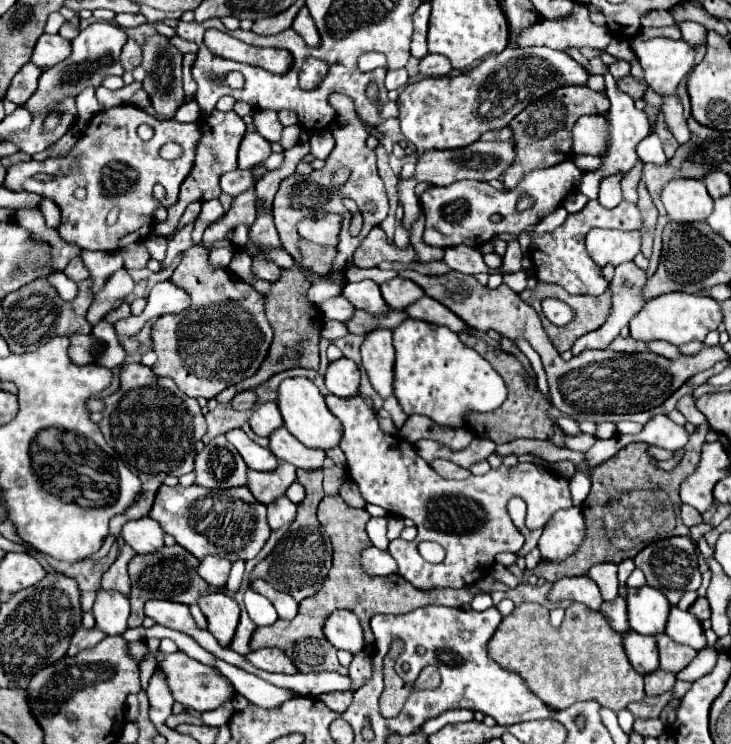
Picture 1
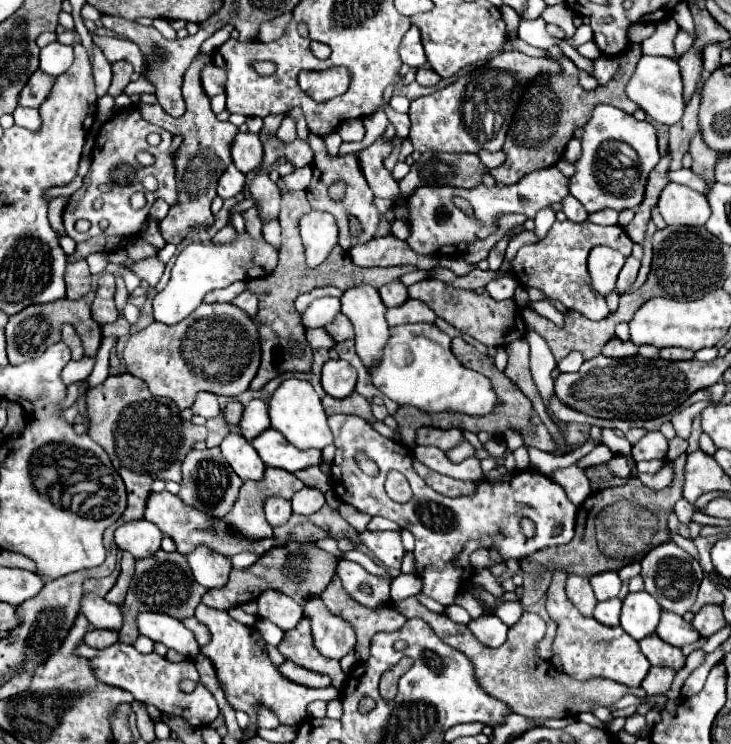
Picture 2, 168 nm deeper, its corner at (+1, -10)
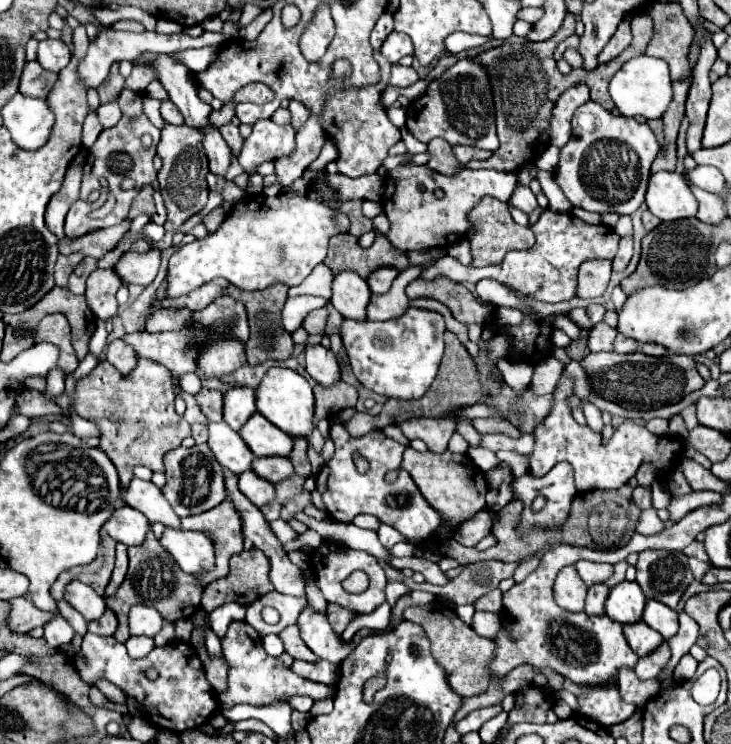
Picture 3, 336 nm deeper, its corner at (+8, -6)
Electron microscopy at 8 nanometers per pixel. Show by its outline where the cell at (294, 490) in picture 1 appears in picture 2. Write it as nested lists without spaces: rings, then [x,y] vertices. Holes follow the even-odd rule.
[[[303,487],[291,499],[293,513],[301,513],[301,515],[311,515],[311,513],[319,511],[323,507],[323,503],[325,503],[323,493],[319,489],[313,489],[313,487]]]

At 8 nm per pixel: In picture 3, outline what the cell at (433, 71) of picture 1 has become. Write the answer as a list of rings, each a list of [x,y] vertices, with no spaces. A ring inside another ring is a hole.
[[[398,63],[392,65],[388,85],[392,85],[392,87],[410,87],[416,81],[418,81],[418,75],[416,75],[416,71],[412,67],[402,67]]]

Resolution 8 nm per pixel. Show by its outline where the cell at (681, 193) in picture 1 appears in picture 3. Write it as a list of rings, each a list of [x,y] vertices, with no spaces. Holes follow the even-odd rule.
[[[658,171],[650,177],[646,205],[662,221],[694,217],[698,211],[696,197],[676,171]]]

